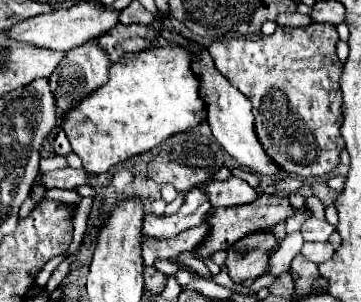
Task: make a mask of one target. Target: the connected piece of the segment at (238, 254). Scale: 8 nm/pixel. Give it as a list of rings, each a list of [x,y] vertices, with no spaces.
[[[255,232],[255,234],[241,238],[239,242],[235,242],[227,250],[227,260],[225,260],[229,278],[235,284],[241,284],[249,278],[251,280],[259,278],[269,260],[267,250],[273,244],[277,244],[277,240],[271,232]]]

